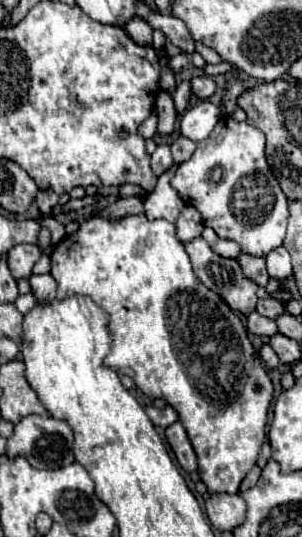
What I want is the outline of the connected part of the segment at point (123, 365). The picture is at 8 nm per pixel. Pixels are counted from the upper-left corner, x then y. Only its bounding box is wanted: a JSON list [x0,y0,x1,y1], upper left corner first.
[51,215,273,493]

